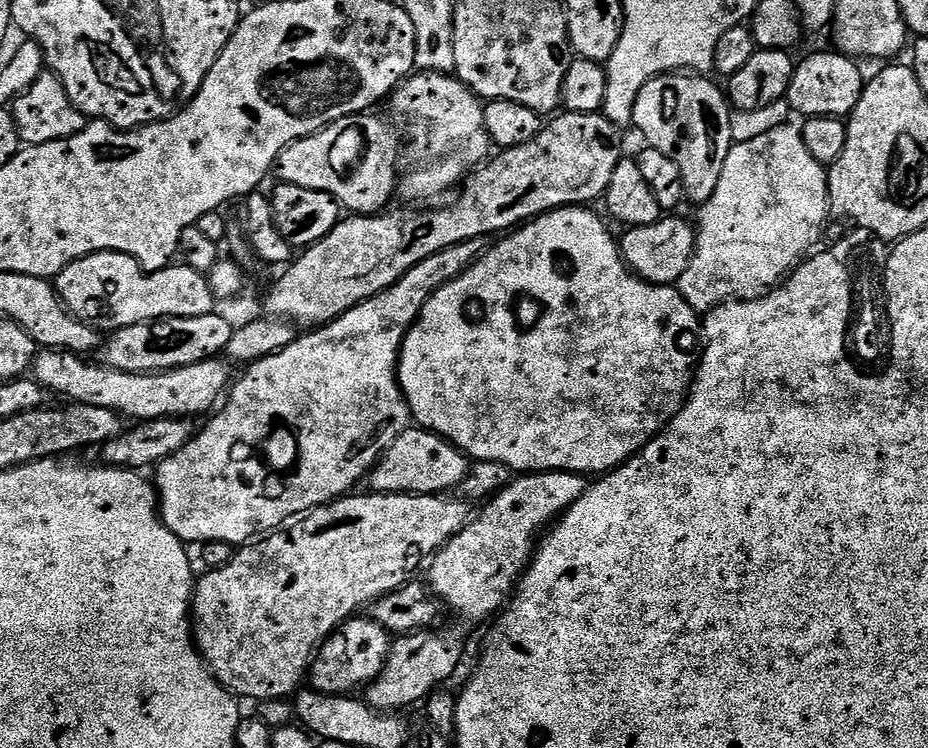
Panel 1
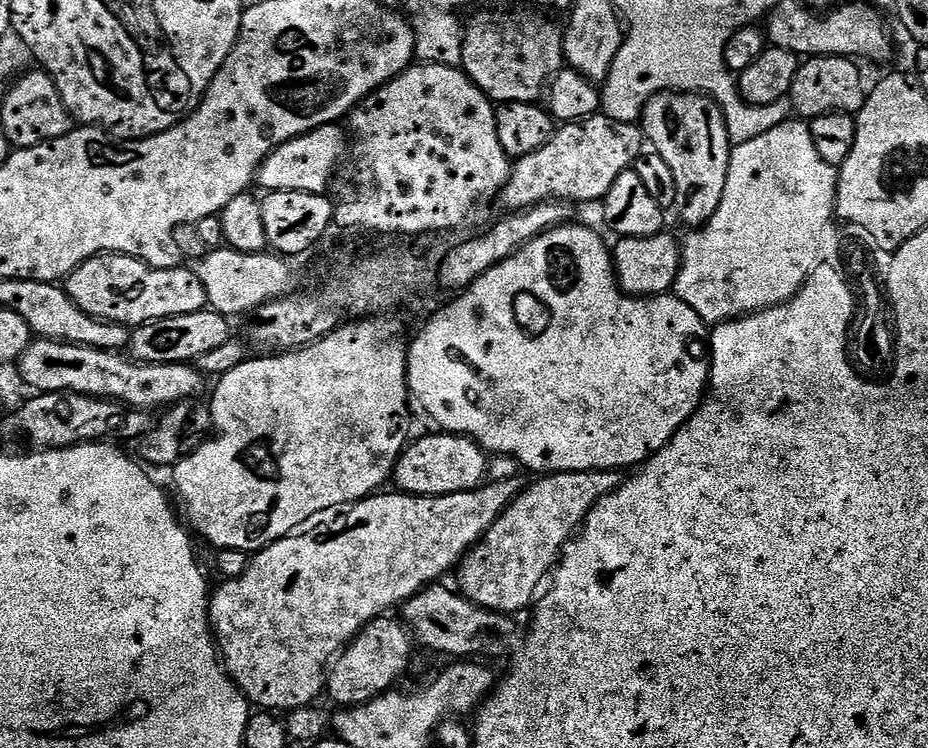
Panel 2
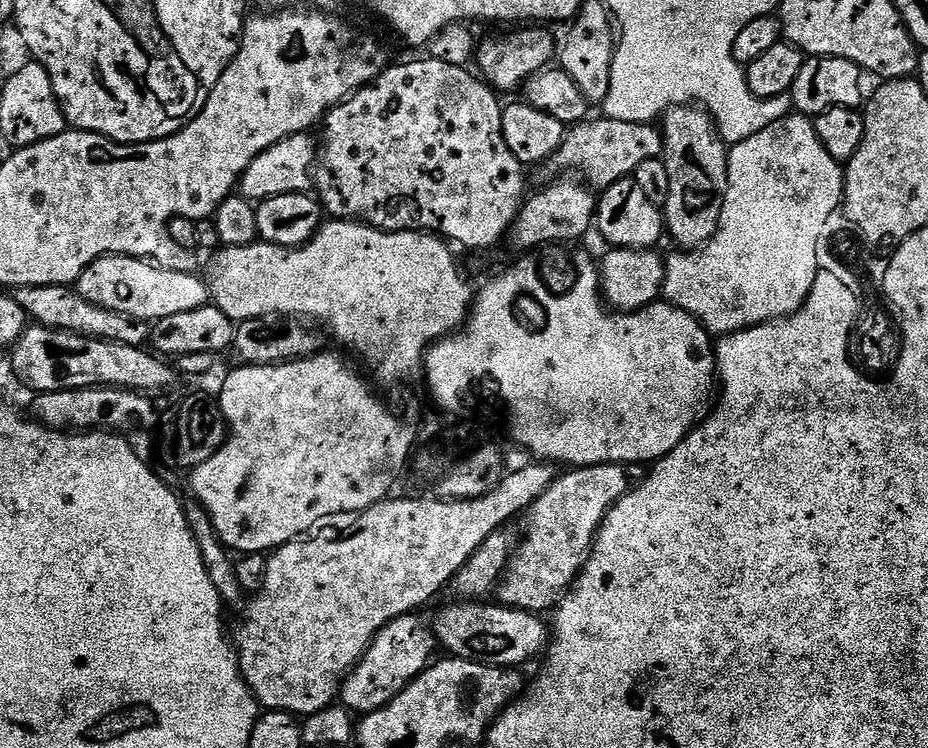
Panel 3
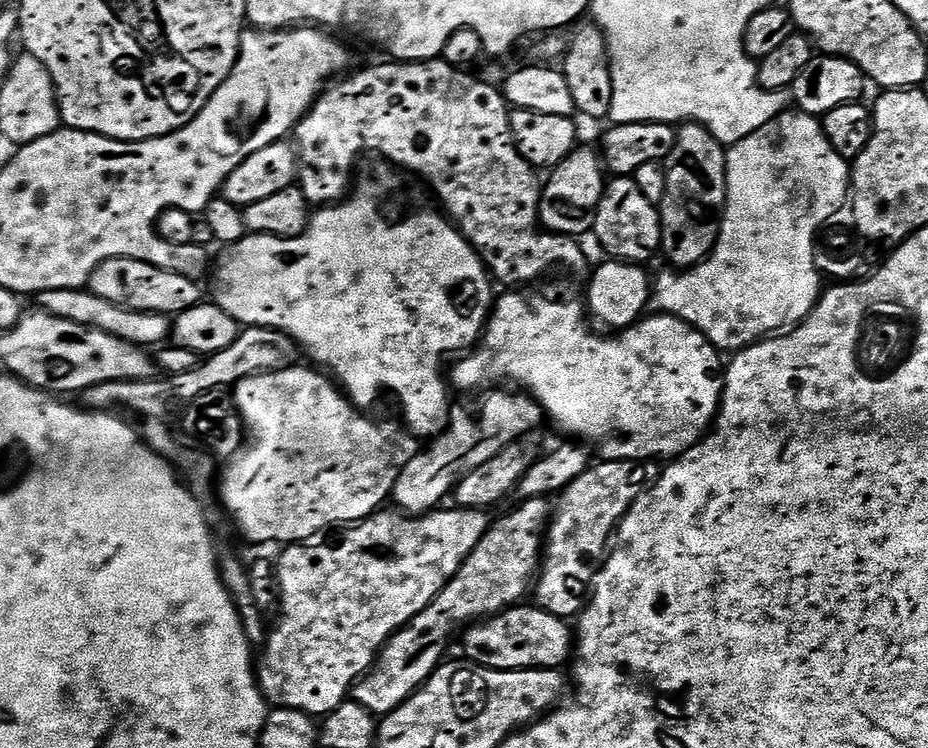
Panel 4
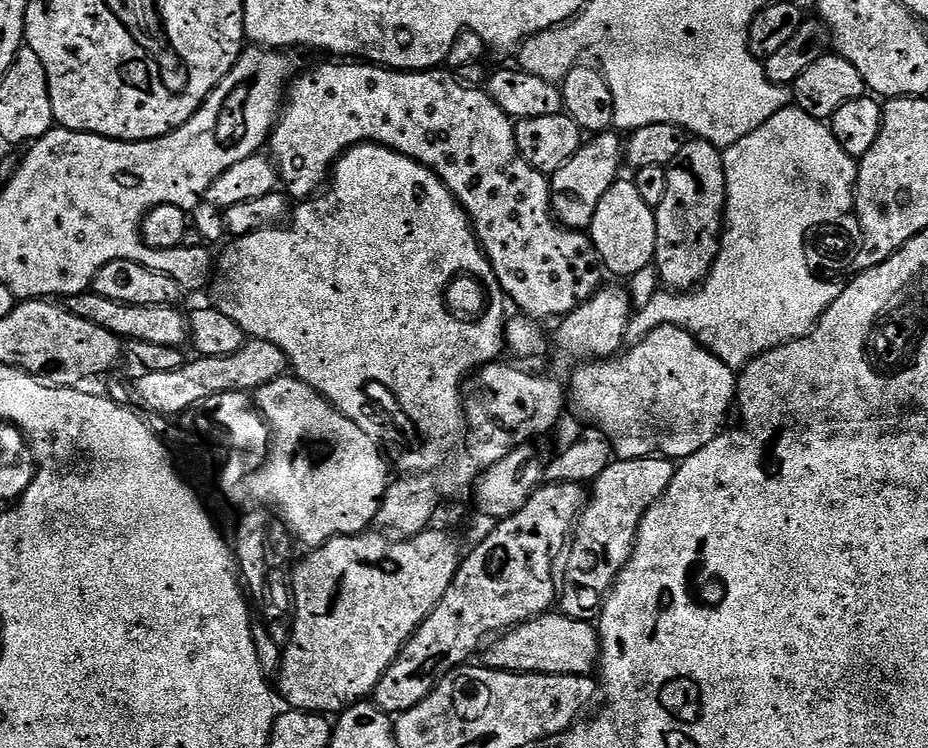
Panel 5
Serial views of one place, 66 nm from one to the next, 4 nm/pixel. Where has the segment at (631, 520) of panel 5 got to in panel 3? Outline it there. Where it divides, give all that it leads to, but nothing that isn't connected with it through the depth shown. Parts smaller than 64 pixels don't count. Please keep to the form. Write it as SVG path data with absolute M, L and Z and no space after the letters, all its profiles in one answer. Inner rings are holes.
M599 464L589 468L573 468L557 475L555 482L534 502L526 513L528 529L519 541L518 547L498 585L499 603L510 608L521 608L523 612L544 614L544 611L555 609L562 597L576 582L576 577L588 561L592 545L596 542L596 532L600 529L608 511L619 500L631 492L641 479L642 468L639 464Z

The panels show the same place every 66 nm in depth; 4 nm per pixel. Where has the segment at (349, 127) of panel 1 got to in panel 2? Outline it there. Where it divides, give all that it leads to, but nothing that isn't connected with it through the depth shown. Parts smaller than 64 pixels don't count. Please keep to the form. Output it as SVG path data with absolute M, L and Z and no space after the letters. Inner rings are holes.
M339 123L327 124L321 128L315 128L307 132L305 136L299 136L293 140L287 140L281 148L275 148L264 160L258 173L258 184L264 187L265 193L278 190L302 190L303 192L327 193L328 183L344 156L344 151L349 151L350 140L345 129Z

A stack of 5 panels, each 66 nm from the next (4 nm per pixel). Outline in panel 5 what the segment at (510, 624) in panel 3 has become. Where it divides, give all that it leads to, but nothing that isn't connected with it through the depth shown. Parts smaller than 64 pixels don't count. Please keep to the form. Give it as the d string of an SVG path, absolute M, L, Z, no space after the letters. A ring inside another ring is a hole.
M563 614L535 616L524 624L518 624L507 632L497 635L487 645L487 667L498 668L501 672L541 672L559 676L592 676L600 662L600 633L587 620L575 620Z

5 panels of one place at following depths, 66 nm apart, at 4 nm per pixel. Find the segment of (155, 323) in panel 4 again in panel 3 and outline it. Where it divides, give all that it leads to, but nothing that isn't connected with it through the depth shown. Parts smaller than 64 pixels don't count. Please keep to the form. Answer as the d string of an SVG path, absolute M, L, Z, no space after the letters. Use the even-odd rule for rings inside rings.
M59 284L58 286L30 286L15 289L14 295L18 306L26 310L29 321L41 328L57 328L74 334L92 336L96 340L109 340L135 348L147 345L150 340L150 328L147 323L133 320L131 316L123 316L117 312L106 310L102 306L94 306L94 302L86 302L75 287Z

